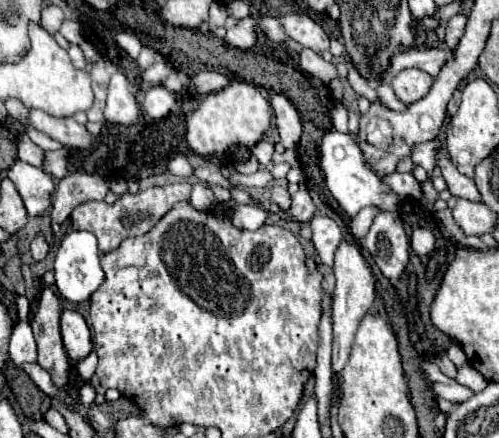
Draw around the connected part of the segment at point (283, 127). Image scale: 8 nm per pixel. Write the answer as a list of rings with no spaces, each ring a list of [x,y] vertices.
[[[270,92],[270,98],[274,114],[276,114],[276,126],[278,126],[278,134],[280,134],[280,142],[286,148],[294,148],[294,144],[298,144],[300,134],[302,134],[302,120],[298,110],[292,106],[292,102],[276,92]]]

